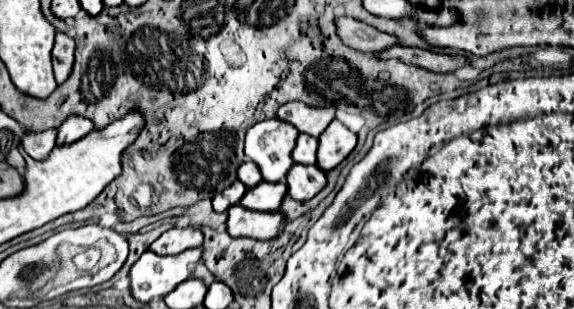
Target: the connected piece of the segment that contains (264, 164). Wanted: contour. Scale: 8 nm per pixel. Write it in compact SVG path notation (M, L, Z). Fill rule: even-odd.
M277 118L257 122L245 138L245 156L253 160L265 182L283 182L293 166L291 150L299 132Z

